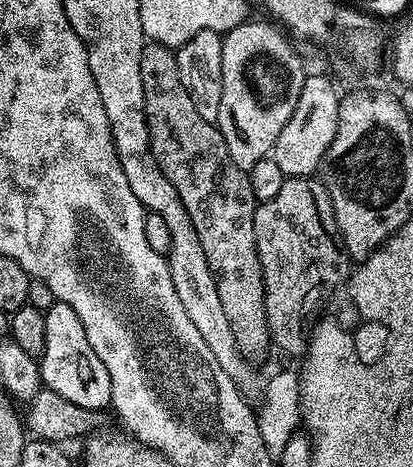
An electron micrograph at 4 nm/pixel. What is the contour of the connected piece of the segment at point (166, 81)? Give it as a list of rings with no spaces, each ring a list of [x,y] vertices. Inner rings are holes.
[[[150,42],[144,43],[141,54],[141,86],[145,86],[145,118],[151,135],[151,153],[157,166],[161,166],[161,174],[165,174],[165,178],[177,186],[177,194],[181,194],[181,202],[185,202],[185,210],[189,210],[193,226],[197,226],[197,238],[201,238],[209,270],[213,270],[213,278],[217,282],[217,295],[221,297],[221,306],[229,317],[229,326],[233,326],[233,338],[237,338],[241,354],[255,362],[258,356],[266,354],[267,348],[272,347],[265,318],[263,271],[253,230],[257,201],[251,189],[250,175],[242,172],[237,162],[229,158],[225,138],[219,133],[218,127],[205,122],[205,118],[197,114],[197,106],[193,106],[193,98],[189,98],[189,90],[181,86],[181,73],[177,71],[175,54],[174,48]]]

